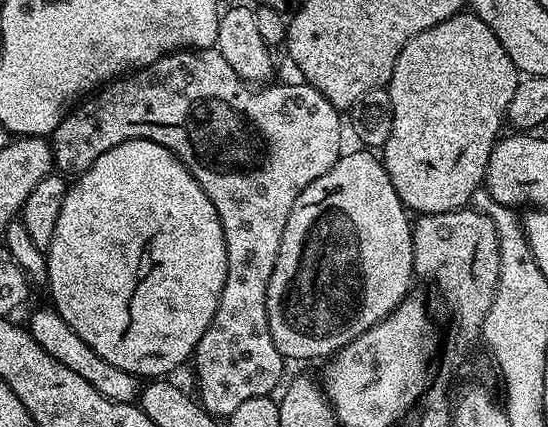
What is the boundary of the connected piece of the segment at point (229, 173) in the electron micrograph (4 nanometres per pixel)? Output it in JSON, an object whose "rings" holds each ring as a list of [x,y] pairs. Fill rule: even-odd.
{"rings":[[[185,49],[173,51],[150,65],[113,79],[73,107],[58,129],[52,131],[52,161],[55,170],[65,176],[75,177],[90,169],[90,165],[94,165],[106,149],[114,149],[114,145],[145,139],[170,149],[170,153],[179,157],[194,181],[202,185],[206,197],[210,197],[222,221],[228,268],[214,321],[210,321],[206,333],[202,333],[202,341],[198,341],[194,352],[196,379],[200,382],[198,402],[205,409],[231,409],[243,399],[271,396],[272,390],[281,386],[286,360],[278,345],[274,345],[274,337],[270,337],[266,313],[270,273],[274,273],[274,261],[294,201],[298,201],[306,185],[329,171],[342,154],[340,115],[341,112],[330,105],[318,89],[307,83],[291,87],[276,81],[259,87],[238,77],[219,51]]]}

